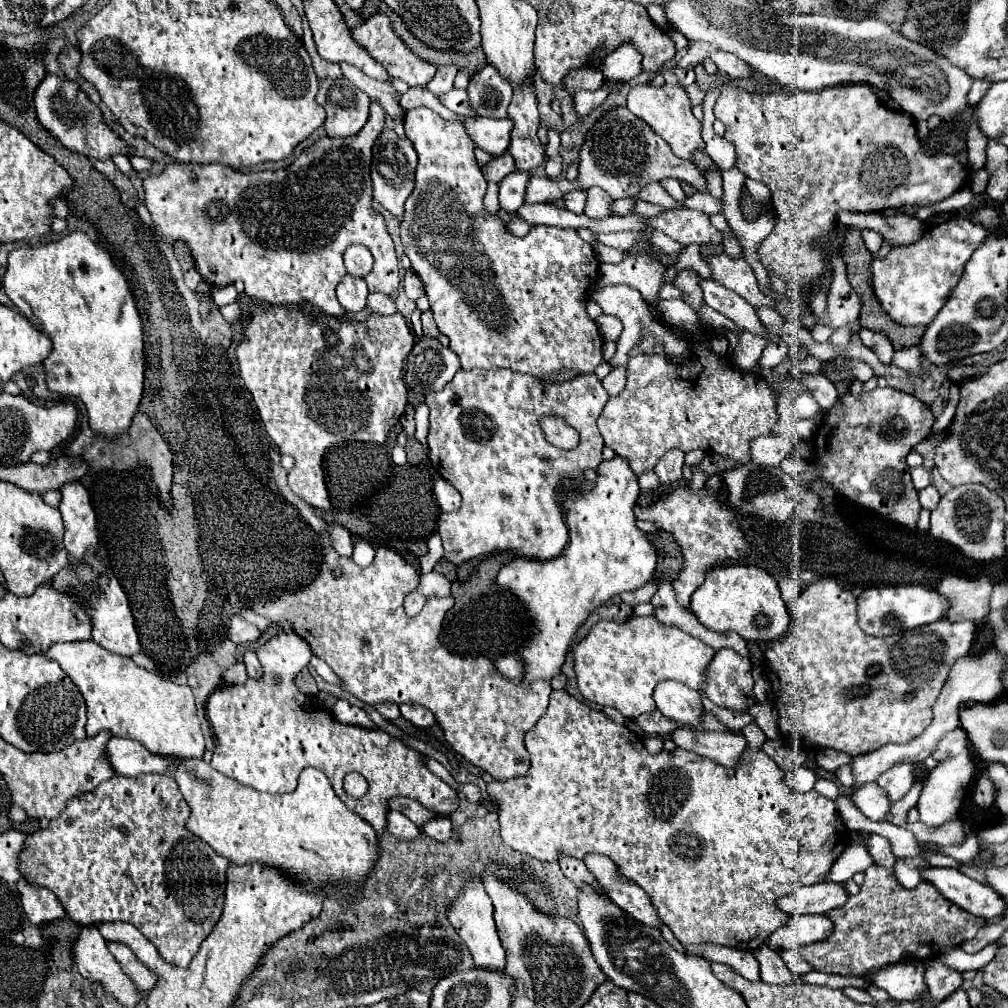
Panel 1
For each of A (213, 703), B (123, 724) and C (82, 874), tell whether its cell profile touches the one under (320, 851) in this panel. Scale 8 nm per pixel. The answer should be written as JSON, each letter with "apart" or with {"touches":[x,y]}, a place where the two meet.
{"A":{"touches":[295,789]},"B":{"touches":[190,758]},"C":{"touches":[190,830]}}

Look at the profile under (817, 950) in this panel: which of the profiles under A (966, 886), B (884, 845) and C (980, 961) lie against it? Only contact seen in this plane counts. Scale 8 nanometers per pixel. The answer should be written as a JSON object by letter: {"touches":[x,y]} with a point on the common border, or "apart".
{"A":{"touches":[953,902]},"B":{"touches":[883,866]},"C":{"touches":[946,949]}}

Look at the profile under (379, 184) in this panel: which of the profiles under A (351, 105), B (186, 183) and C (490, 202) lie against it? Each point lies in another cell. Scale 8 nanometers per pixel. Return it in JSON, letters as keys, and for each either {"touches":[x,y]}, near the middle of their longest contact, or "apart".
{"A":"apart","B":{"touches":[371,163]},"C":"apart"}

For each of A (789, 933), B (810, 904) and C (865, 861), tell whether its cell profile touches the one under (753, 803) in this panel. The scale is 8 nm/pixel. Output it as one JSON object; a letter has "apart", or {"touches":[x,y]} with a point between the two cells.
{"A":{"touches":[776,930]},"B":{"touches":[792,892]},"C":{"touches":[835,860]}}

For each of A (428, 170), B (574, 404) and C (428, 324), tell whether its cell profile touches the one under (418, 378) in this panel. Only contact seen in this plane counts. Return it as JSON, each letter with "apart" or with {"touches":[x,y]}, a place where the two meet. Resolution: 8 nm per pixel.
{"A":{"touches":[456,355]},"B":{"touches":[445,385]},"C":{"touches":[428,336]}}

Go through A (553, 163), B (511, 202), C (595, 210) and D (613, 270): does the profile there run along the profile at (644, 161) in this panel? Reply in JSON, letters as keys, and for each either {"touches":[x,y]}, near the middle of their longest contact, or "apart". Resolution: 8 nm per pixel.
{"A":{"touches":[552,177]},"B":{"touches":[526,189]},"C":{"touches":[602,189]},"D":"apart"}

